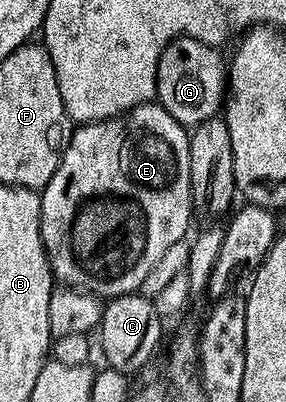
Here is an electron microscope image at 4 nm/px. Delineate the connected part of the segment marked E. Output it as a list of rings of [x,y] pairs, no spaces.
[[[157,102],[140,104],[138,108],[130,108],[129,111],[121,113],[119,116],[113,116],[109,120],[97,120],[93,124],[82,124],[74,131],[73,137],[70,138],[69,145],[65,148],[63,158],[59,162],[59,166],[55,170],[51,182],[47,182],[47,186],[40,189],[39,195],[41,197],[41,237],[43,238],[43,246],[45,247],[45,256],[49,260],[49,268],[53,271],[54,281],[83,292],[92,292],[93,295],[98,298],[112,298],[136,293],[138,289],[140,289],[137,287],[152,274],[153,267],[184,238],[185,231],[189,228],[189,215],[194,215],[195,212],[193,207],[193,195],[191,194],[191,174],[189,173],[189,132],[187,131],[186,125],[180,124],[175,118],[171,118],[171,114],[167,114],[167,110],[162,108],[160,103]]]

